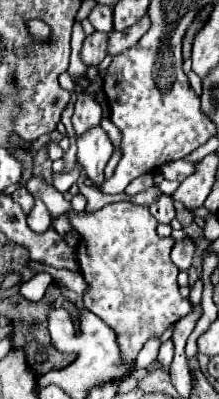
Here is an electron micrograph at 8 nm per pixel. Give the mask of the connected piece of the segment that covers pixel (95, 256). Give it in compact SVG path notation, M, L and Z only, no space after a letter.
M37 175L29 179L25 187L33 197L47 205L53 219L67 215L71 227L77 229L81 237L81 245L76 246L77 259L81 263L83 277L91 287L83 295L85 307L115 329L125 359L135 359L149 337L159 337L171 323L191 311L191 303L179 295L179 269L169 257L173 239L157 237L157 221L151 217L146 206L121 201L92 213L86 210L77 213L71 203L43 177Z

